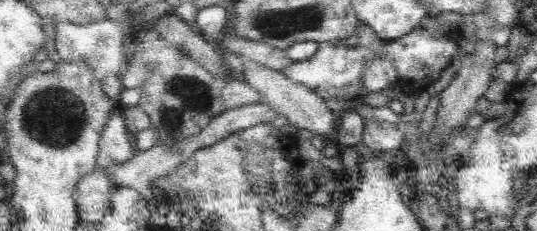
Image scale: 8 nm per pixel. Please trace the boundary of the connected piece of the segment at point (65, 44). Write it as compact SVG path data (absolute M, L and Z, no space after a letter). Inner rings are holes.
M105 19L101 22L88 25L76 25L67 21L56 24L54 34L55 46L62 60L82 57L94 68L97 79L102 81L104 77L121 75L128 61L125 56L125 29L119 21Z

